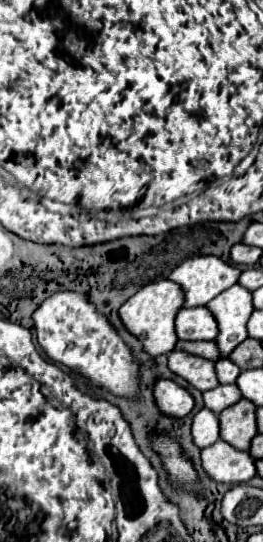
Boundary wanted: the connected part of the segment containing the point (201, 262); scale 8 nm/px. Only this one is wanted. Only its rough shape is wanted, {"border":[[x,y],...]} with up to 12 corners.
{"border":[[201,255],[177,265],[169,279],[183,307],[207,305],[237,283],[241,271]]}

